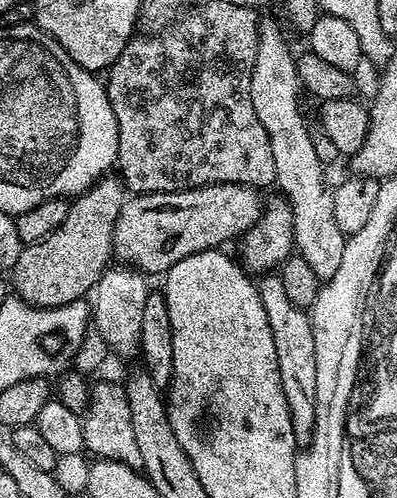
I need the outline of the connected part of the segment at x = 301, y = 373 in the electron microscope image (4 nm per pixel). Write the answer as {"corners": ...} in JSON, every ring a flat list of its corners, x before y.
{"corners":[[271,272,260,277,257,285,265,316,269,316,273,348,276,349,278,372,281,375,281,388,284,389,293,422,294,438,296,443,306,444,311,441,312,430,316,424,317,398,317,356,310,315,307,310,297,308,297,304,289,300,285,293,285,284,281,284,278,273]]}

